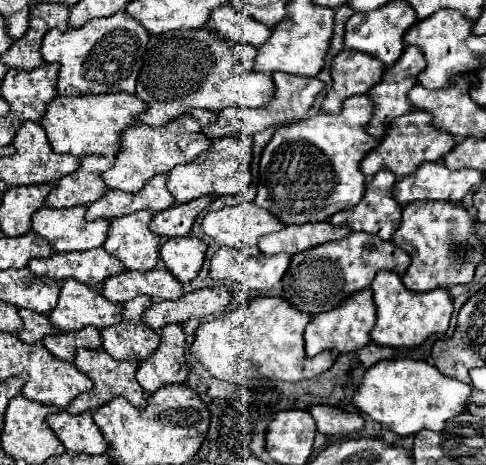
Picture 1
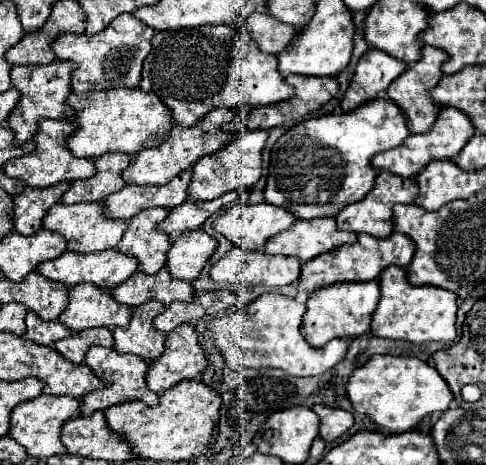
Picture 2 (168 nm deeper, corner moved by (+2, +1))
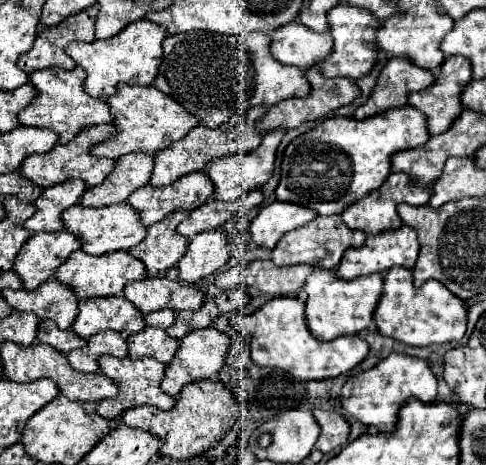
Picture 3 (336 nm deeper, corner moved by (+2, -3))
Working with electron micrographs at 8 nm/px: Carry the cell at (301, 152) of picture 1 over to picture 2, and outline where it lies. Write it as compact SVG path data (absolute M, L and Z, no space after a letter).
M370 99L348 113L340 113L340 115L332 113L332 115L322 115L316 119L302 121L292 129L288 129L272 147L264 201L290 211L298 219L336 217L338 211L342 211L342 207L356 203L358 199L364 199L366 193L372 189L376 171L372 171L370 159L380 151L398 147L408 135L410 133L406 129L404 113L390 99Z

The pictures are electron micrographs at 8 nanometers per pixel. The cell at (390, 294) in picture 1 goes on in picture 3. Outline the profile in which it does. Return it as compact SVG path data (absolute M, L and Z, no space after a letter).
M392 267L384 277L384 289L374 311L374 321L378 331L386 337L398 339L406 345L432 345L432 343L450 343L460 341L466 333L468 311L462 299L450 295L446 287L438 281L424 283L422 287L414 287L412 271L402 267Z

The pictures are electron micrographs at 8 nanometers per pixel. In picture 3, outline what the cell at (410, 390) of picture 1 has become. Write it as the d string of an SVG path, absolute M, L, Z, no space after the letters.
M392 353L370 371L352 375L342 387L340 401L344 411L348 411L364 425L376 427L378 431L394 431L402 403L406 403L410 397L418 397L424 403L432 403L438 397L436 387L438 387L438 381L424 359Z

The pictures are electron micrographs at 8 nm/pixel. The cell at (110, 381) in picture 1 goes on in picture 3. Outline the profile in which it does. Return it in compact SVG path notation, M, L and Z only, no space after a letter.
M102 357L98 363L102 367L102 373L108 375L108 377L114 377L114 381L118 383L118 389L120 389L118 397L104 399L104 401L98 403L98 415L102 415L104 419L116 419L124 411L128 411L132 405L154 405L158 409L170 409L170 407L174 407L176 397L170 397L170 395L166 395L160 389L160 381L162 381L162 377L166 373L166 365L164 363L158 363L156 359L150 359L150 357L144 357L144 359Z

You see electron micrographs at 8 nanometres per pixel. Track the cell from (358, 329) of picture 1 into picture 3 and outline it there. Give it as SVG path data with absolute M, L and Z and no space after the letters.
M314 269L304 285L304 291L308 293L308 299L306 299L308 329L320 341L332 341L340 335L358 335L366 331L372 323L374 307L380 299L382 285L384 285L384 279L378 273L344 281L336 277L336 271L332 269Z

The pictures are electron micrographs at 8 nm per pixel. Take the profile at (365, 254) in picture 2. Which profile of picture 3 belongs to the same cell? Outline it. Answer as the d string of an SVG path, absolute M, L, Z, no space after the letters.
M402 225L400 229L394 229L394 231L384 231L382 235L372 235L364 241L362 247L350 247L338 269L336 269L336 275L342 277L342 279L356 279L360 275L372 275L372 273L386 273L390 267L394 265L400 265L400 267L406 267L406 269L412 269L414 263L416 263L416 257L418 257L418 237L416 237L416 231L408 225Z

